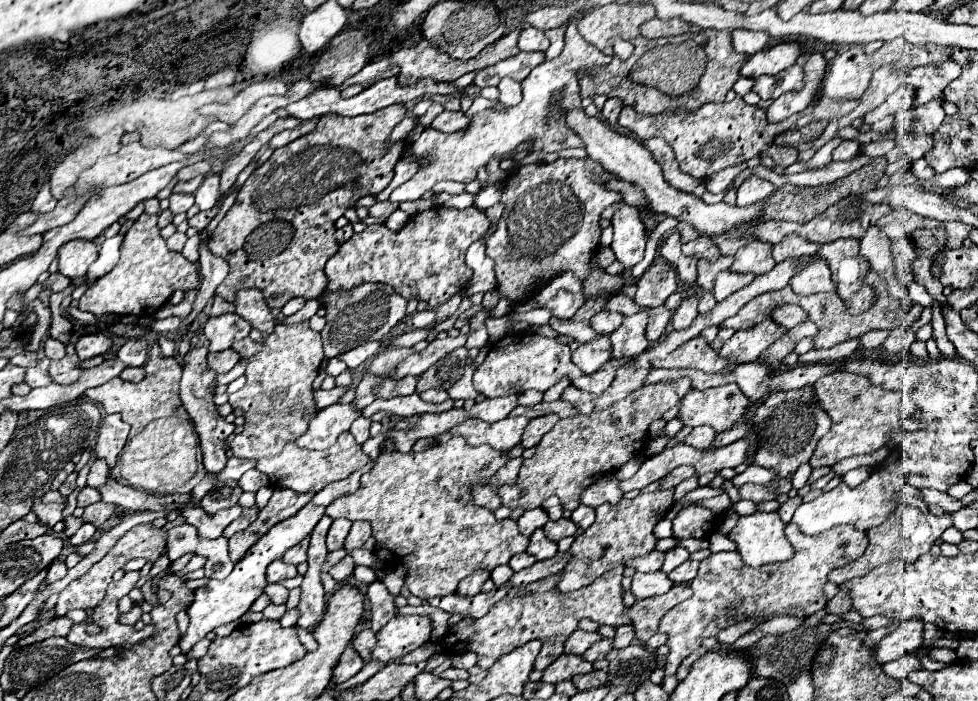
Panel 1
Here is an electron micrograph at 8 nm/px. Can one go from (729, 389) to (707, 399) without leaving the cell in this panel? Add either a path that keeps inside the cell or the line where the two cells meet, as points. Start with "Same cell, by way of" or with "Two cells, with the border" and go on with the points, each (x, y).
Same cell, by way of (719, 397)

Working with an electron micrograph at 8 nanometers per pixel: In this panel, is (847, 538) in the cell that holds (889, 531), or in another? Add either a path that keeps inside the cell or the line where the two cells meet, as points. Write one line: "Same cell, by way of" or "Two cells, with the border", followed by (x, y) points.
Two cells, with the border (829, 581), (828, 576), (832, 570), (848, 565), (864, 555), (869, 544), (867, 532)

